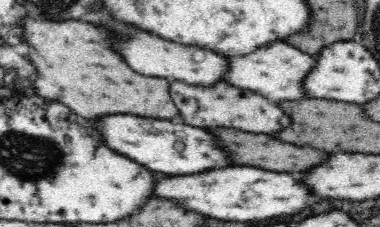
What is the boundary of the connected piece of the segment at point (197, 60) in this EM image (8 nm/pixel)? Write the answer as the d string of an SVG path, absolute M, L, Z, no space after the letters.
M130 30L130 34L134 34L134 42L126 46L126 58L130 58L130 66L134 66L138 74L170 78L170 82L182 80L186 84L200 86L212 86L224 80L228 62L212 50L198 50L198 46L174 46L174 42L162 42L162 38L154 38L154 34L138 34L138 30Z

